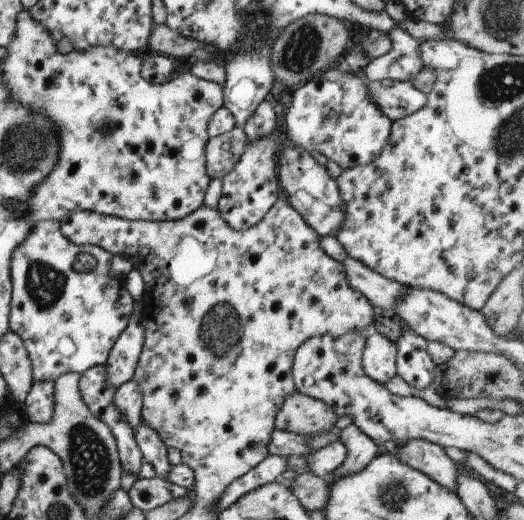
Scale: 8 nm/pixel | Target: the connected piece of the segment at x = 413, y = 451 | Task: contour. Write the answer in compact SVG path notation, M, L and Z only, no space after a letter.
M407 441L401 444L398 453L400 461L404 461L404 465L409 465L412 469L418 469L431 477L438 485L443 485L452 491L456 492L456 479L458 473L454 461L446 455L444 448L441 445L428 443L428 441Z

